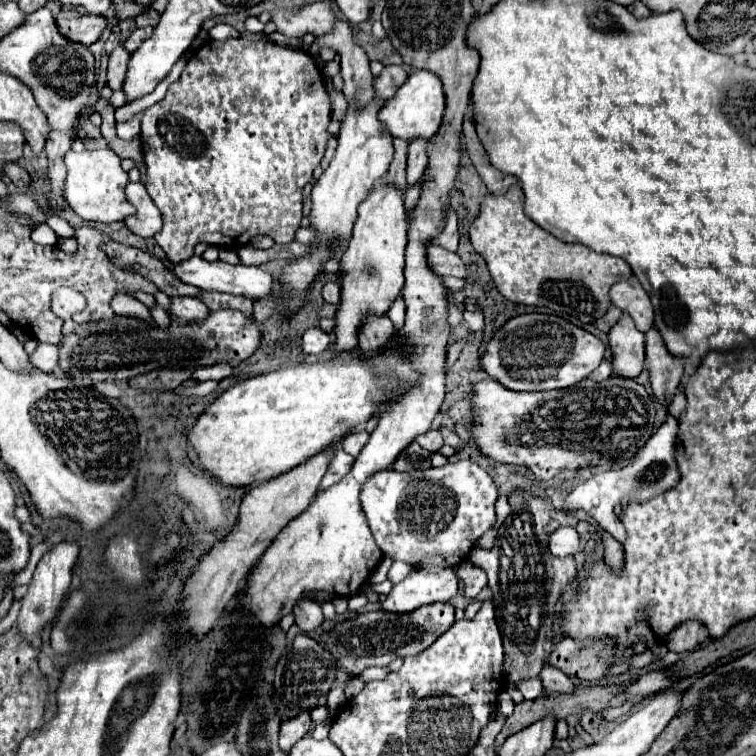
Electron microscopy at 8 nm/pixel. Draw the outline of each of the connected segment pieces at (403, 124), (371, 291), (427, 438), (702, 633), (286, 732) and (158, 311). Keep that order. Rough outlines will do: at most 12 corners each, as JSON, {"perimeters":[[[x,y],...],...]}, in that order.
{"perimeters":[[[432,71],[410,73],[384,103],[392,137],[434,137],[446,109]],[[376,183],[342,255],[336,351],[404,287],[402,189]],[[430,429],[416,439],[424,449],[442,447],[440,429]],[[698,621],[680,623],[664,637],[674,653],[688,653],[708,641]],[[310,713],[282,723],[278,745],[286,755],[310,731]],[[160,305],[150,313],[160,329],[168,329],[170,317]]]}

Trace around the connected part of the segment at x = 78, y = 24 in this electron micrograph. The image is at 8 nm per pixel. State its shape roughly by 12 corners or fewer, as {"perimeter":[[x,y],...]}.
{"perimeter":[[64,13],[56,17],[60,33],[84,45],[98,41],[108,27],[104,15]]}

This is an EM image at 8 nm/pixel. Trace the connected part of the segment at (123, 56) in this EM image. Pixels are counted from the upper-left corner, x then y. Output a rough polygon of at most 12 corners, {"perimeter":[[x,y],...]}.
{"perimeter":[[120,45],[108,61],[108,87],[122,89],[130,53]]}

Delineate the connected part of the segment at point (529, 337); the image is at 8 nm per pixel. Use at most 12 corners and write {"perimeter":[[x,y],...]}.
{"perimeter":[[558,315],[510,319],[482,369],[514,391],[586,379],[606,345]]}

